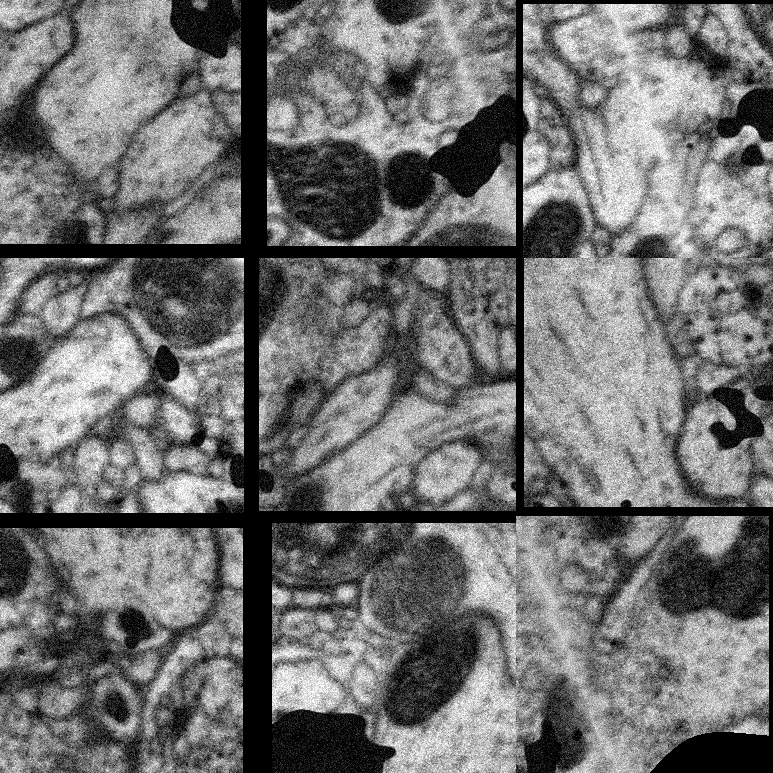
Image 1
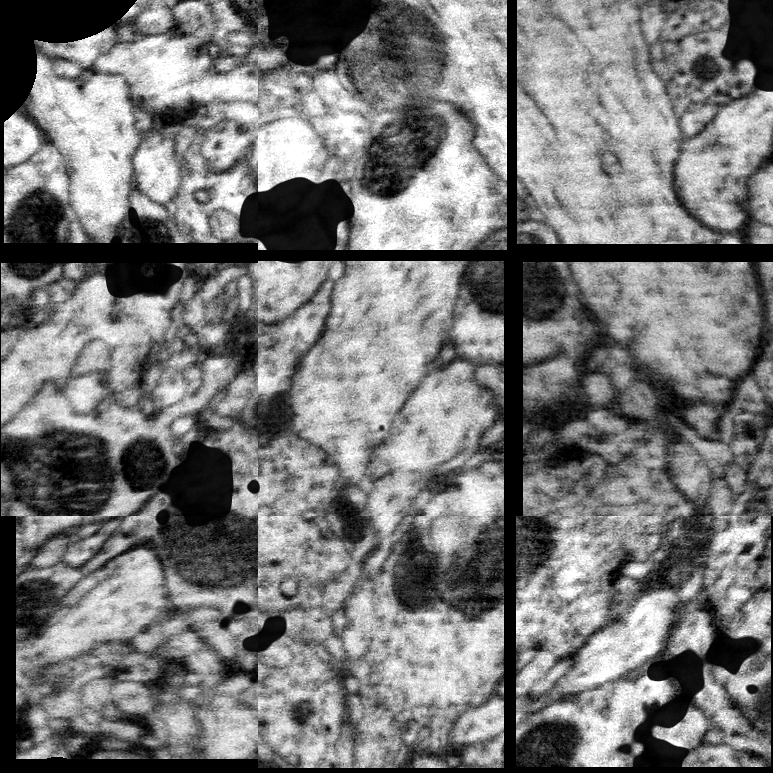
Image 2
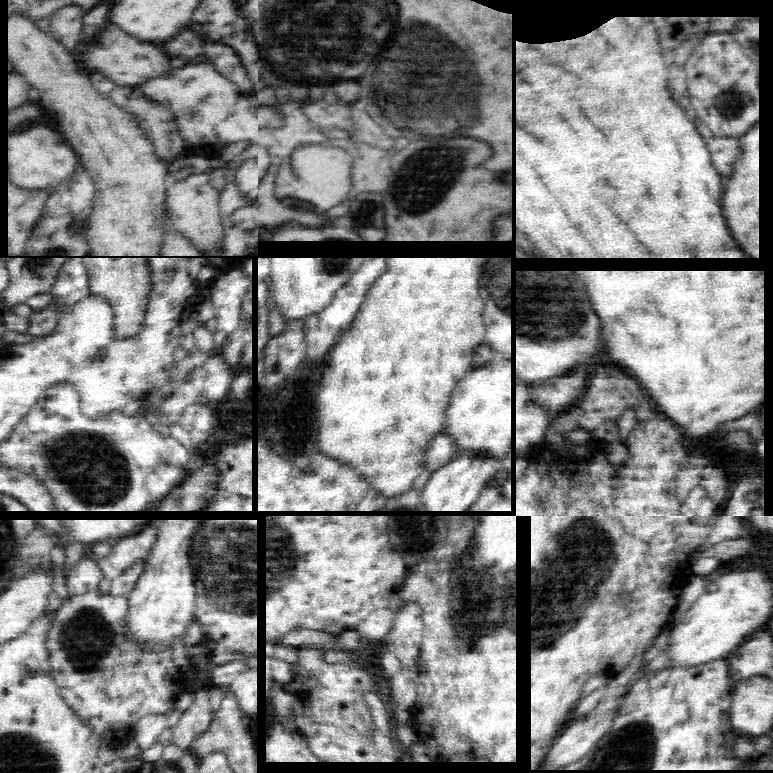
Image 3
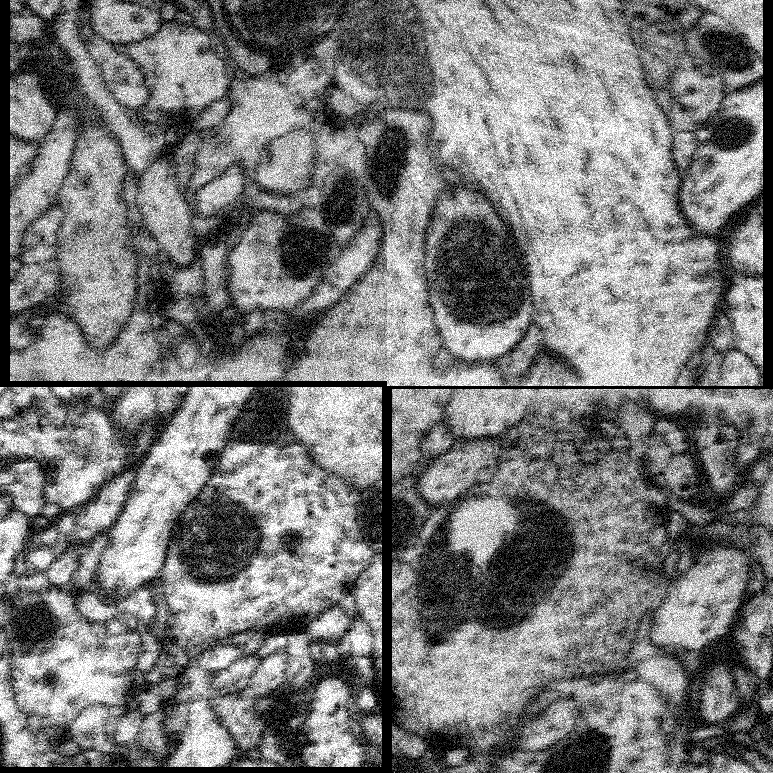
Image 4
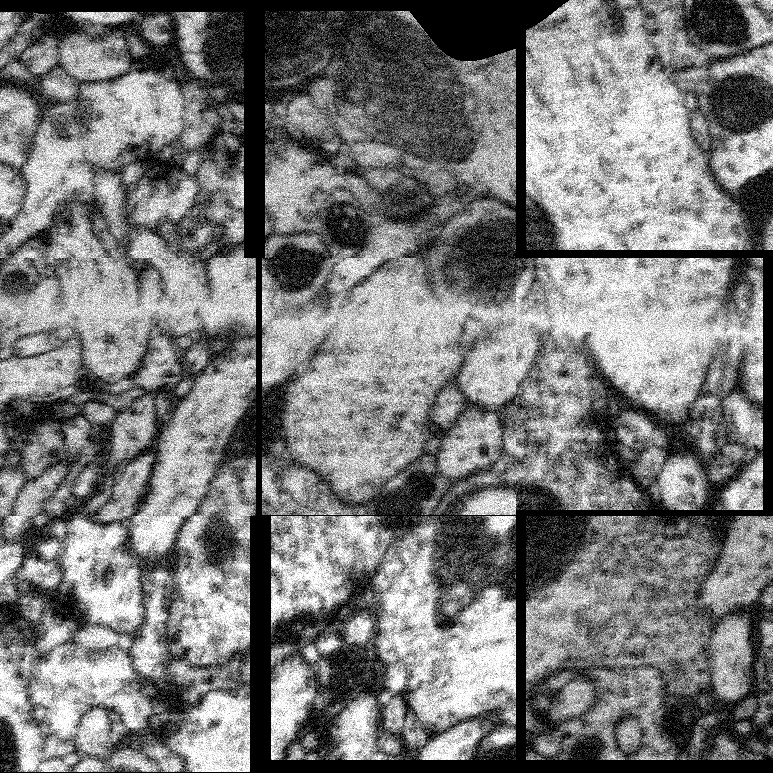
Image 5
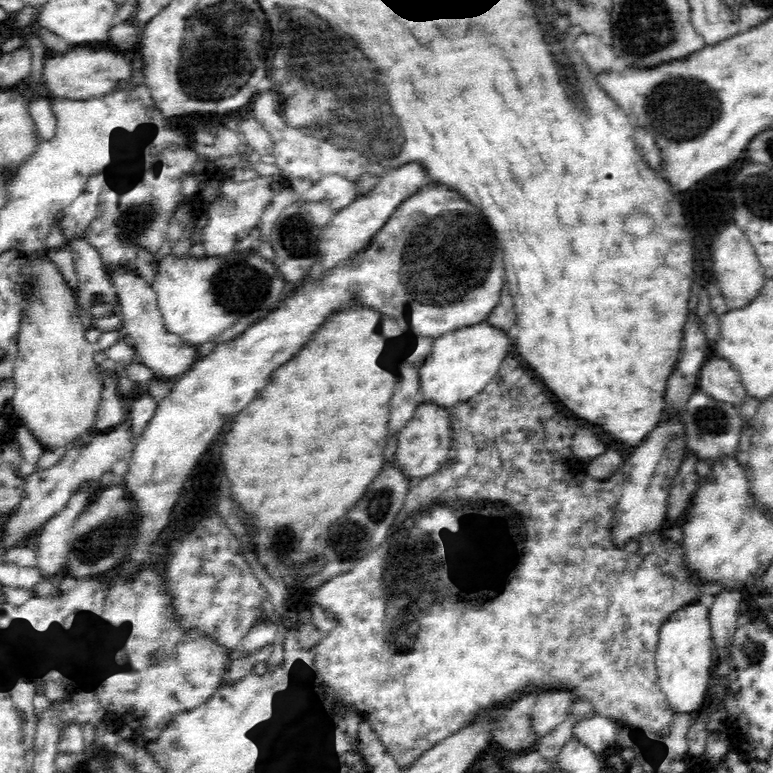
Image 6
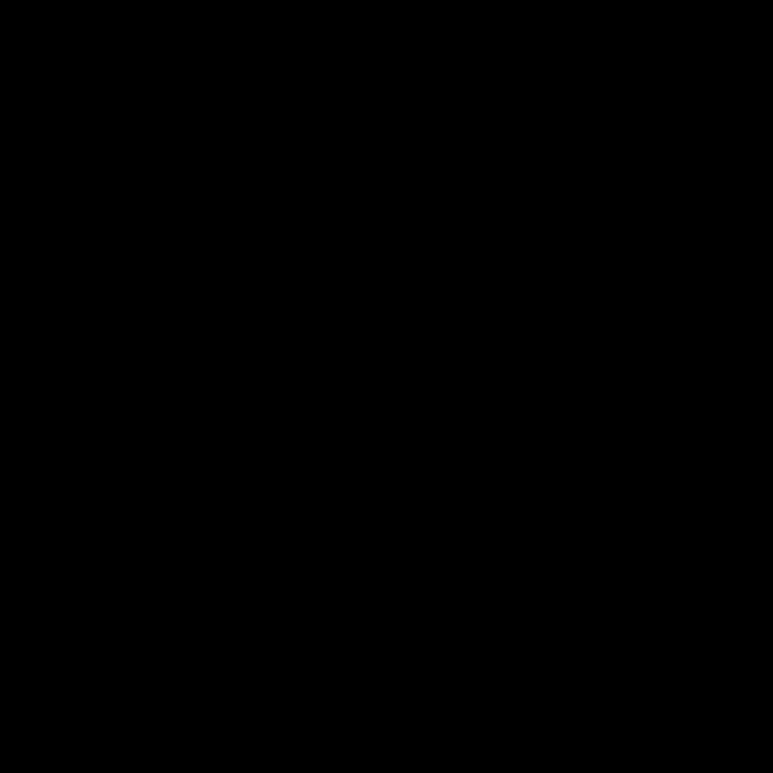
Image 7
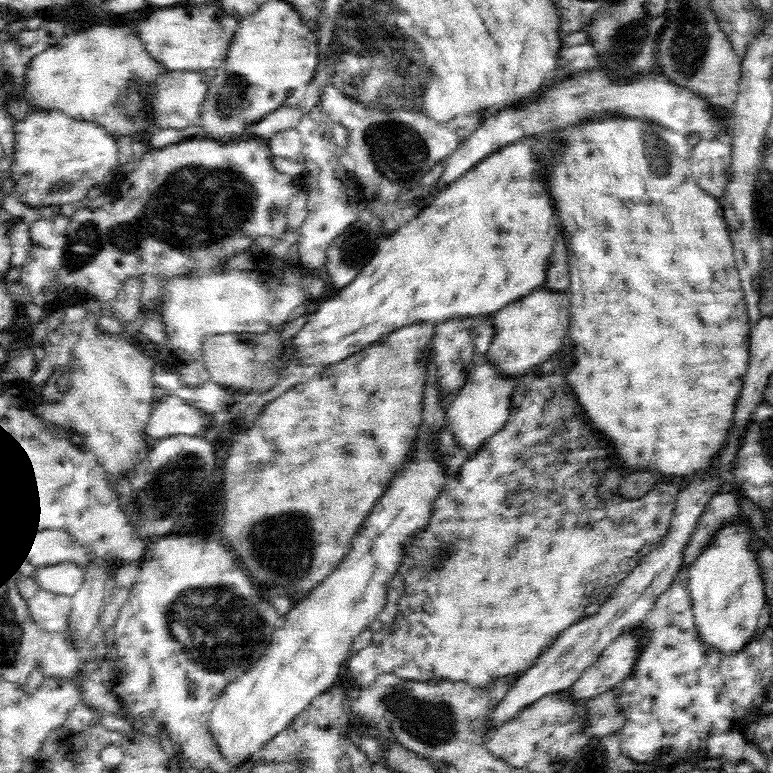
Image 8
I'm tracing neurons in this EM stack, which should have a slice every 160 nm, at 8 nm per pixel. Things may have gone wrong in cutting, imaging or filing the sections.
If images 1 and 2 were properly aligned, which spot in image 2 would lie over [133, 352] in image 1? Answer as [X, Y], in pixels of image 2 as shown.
[153, 595]

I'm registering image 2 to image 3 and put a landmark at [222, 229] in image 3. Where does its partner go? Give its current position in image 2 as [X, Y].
[191, 208]

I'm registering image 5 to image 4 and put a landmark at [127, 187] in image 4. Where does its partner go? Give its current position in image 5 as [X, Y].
[105, 222]

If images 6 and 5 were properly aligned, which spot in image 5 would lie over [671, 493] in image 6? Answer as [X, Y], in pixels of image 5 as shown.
[706, 497]

